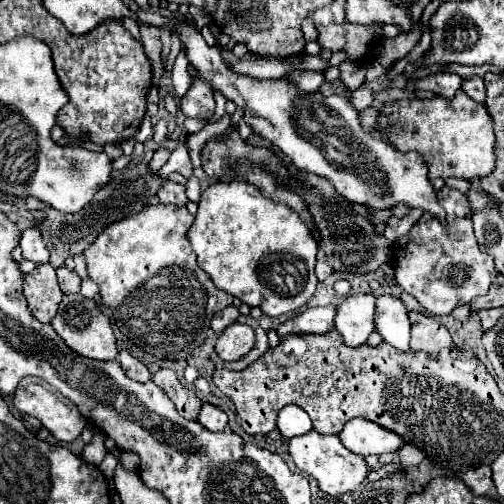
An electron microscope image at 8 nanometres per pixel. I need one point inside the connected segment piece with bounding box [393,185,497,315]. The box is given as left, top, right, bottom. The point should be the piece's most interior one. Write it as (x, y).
(442, 267)

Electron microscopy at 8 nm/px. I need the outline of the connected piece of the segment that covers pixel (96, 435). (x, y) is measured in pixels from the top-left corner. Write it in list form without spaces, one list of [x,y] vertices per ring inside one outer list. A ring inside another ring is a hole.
[[[89,423],[89,429],[93,431],[93,441],[89,445],[85,445],[81,457],[83,457],[83,461],[87,461],[91,465],[99,465],[105,457],[105,435],[91,423]]]

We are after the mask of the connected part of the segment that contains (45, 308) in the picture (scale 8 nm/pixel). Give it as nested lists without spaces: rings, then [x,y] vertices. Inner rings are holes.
[[[45,263],[37,265],[31,273],[27,273],[23,281],[23,295],[33,317],[41,323],[51,323],[63,297],[57,285],[55,269],[49,263]]]

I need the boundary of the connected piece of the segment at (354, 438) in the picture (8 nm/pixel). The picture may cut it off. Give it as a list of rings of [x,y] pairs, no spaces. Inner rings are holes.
[[[351,419],[343,427],[339,437],[349,451],[361,457],[383,455],[397,451],[403,445],[403,439],[399,435],[393,435],[391,431],[385,431],[383,427],[377,427],[375,423],[369,423],[365,419]]]

